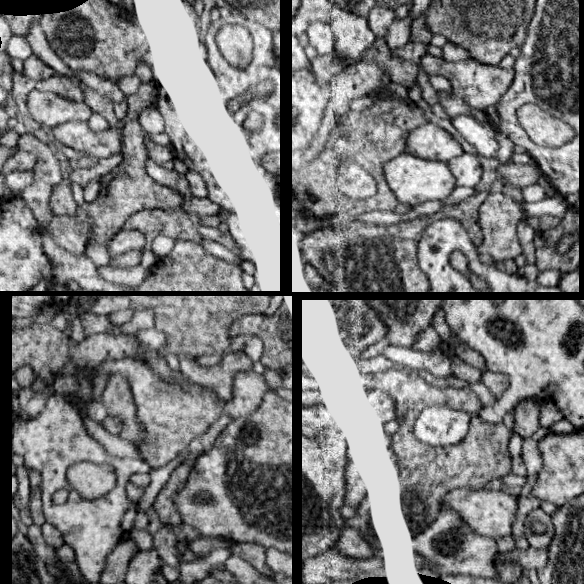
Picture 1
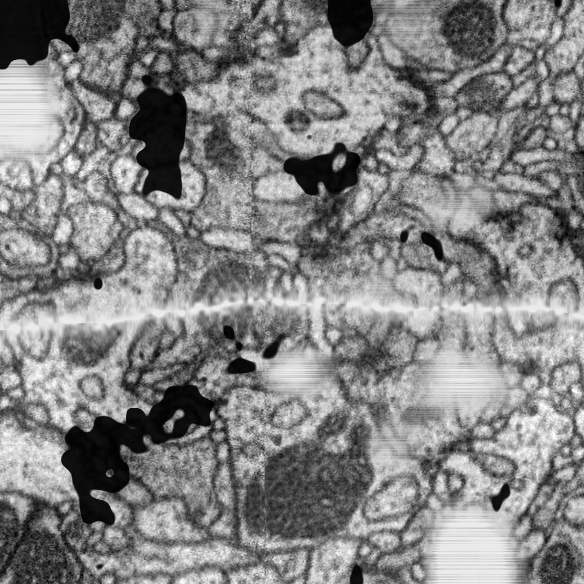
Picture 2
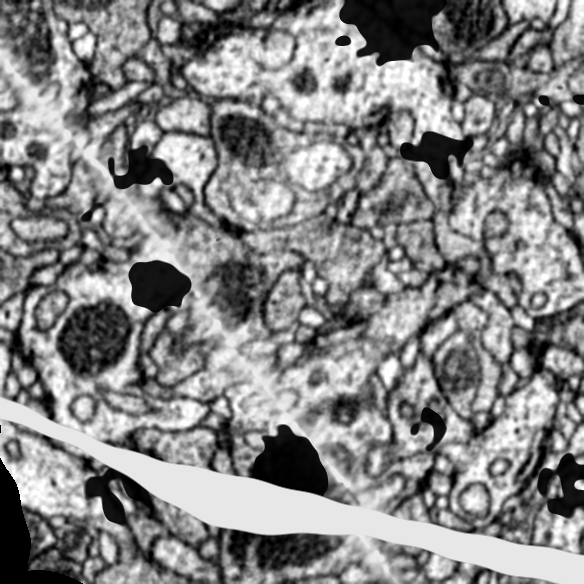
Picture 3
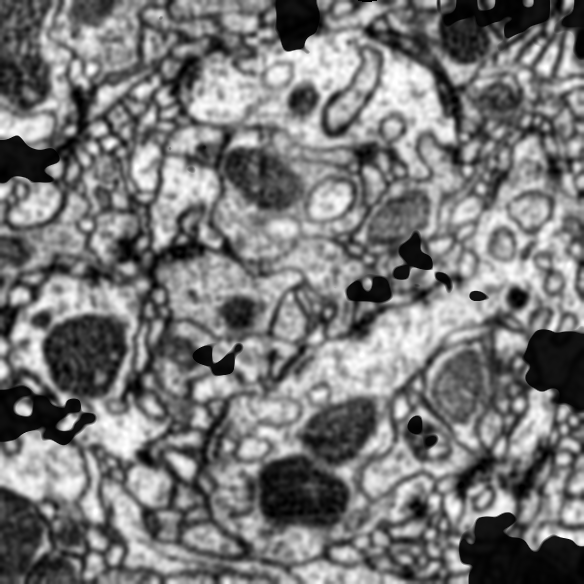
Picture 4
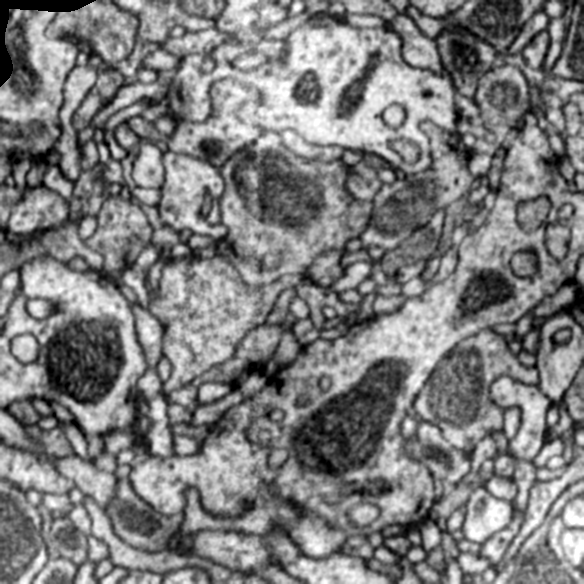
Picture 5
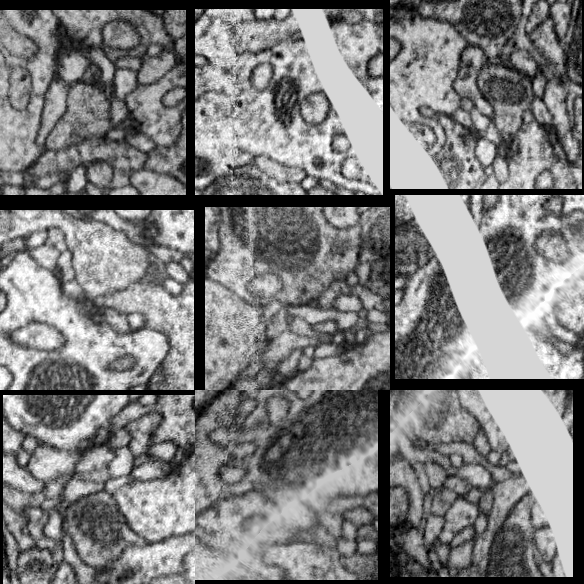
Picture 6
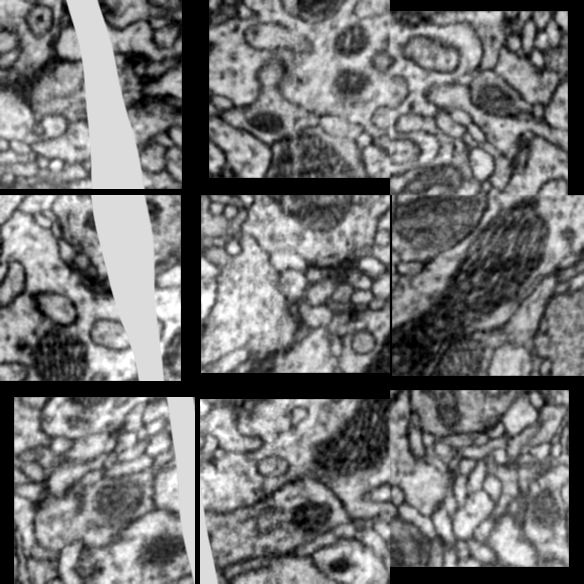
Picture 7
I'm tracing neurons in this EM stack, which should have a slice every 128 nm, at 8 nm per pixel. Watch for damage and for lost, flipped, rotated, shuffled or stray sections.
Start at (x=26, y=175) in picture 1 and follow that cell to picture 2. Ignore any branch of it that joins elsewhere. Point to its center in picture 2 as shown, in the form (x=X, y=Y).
(x=554, y=180)

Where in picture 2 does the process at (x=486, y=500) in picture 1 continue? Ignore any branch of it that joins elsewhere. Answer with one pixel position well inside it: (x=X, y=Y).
(x=165, y=520)

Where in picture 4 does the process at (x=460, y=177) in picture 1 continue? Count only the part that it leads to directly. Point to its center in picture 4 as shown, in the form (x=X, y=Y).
(x=145, y=163)

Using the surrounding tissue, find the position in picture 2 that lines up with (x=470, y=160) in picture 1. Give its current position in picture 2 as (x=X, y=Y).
(x=117, y=168)

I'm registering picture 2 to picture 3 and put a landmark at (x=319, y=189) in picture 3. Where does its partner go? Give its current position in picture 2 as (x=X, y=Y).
(x=311, y=215)

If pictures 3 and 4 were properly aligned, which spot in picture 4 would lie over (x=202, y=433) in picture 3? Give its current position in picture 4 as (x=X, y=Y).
(x=192, y=442)

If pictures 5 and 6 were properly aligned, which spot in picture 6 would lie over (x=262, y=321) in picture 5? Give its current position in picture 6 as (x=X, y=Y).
(x=262, y=341)

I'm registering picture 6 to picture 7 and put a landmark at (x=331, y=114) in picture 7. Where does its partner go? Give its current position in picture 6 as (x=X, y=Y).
(x=269, y=159)

